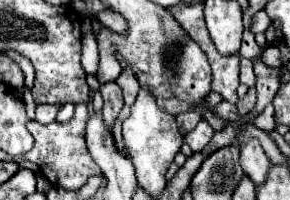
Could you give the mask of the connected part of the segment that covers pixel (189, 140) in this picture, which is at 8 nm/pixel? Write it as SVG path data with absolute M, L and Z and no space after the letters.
M199 121L199 125L193 131L189 131L189 135L185 135L185 143L193 151L201 151L209 143L211 135L213 135L213 127L207 121Z

